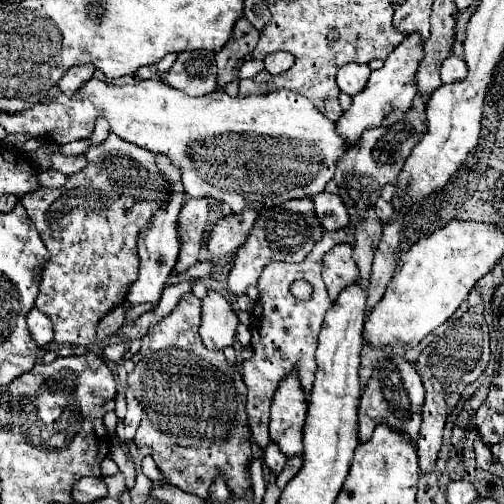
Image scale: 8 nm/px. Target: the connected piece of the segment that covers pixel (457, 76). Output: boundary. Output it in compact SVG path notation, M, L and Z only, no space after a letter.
M449 55L441 65L441 81L453 83L461 81L463 77L467 77L467 63L457 55Z

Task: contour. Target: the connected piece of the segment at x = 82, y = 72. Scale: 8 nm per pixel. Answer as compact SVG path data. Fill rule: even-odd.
M73 65L73 67L61 77L59 89L61 89L63 93L67 93L67 95L75 93L85 81L91 79L93 71L95 71L93 65Z

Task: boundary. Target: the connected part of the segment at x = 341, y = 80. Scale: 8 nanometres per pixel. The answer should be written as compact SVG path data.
M347 63L345 67L341 67L341 69L337 71L337 85L339 85L339 89L341 89L343 93L347 93L347 95L353 97L355 93L359 93L359 91L365 87L369 73L371 73L369 65Z

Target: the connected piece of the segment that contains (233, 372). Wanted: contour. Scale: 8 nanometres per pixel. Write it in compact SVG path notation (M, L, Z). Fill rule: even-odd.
M185 293L185 295L181 297L181 301L177 303L177 307L175 307L165 319L161 319L157 325L153 325L153 327L149 329L149 333L143 337L143 341L141 341L141 355L143 355L143 357L141 357L141 361L135 365L133 373L129 373L129 377L127 377L127 385L133 389L137 401L139 401L141 407L143 407L143 419L141 419L141 425L139 425L139 429L137 429L137 435L135 435L135 445L137 445L137 447L143 447L143 445L151 447L151 457L153 457L153 461L155 461L157 467L165 473L165 483L175 485L175 487L179 487L179 489L183 489L183 491L187 491L187 493L193 493L193 495L197 495L197 497L201 497L201 499L207 499L207 497L209 497L209 485L211 485L211 481L215 479L215 475L221 471L221 473L227 477L231 495L233 495L233 497L239 497L239 495L243 495L243 491L251 485L249 473L247 473L247 467L249 467L249 463L251 463L249 423L247 423L247 411L245 411L245 393L247 393L247 387L245 387L245 383L243 383L243 379L241 379L241 373L239 373L233 365L221 365L221 361L223 361L221 353L211 353L211 349L207 349L207 347L201 343L199 333L197 333L199 323L201 323L201 301L199 301L193 293Z

